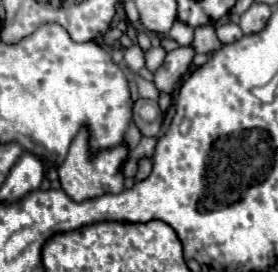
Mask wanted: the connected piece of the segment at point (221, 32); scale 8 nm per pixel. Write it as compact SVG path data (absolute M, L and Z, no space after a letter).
M227 22L227 24L221 24L217 28L217 38L221 40L221 44L231 44L231 42L237 42L239 38L243 36L241 28L233 22Z

